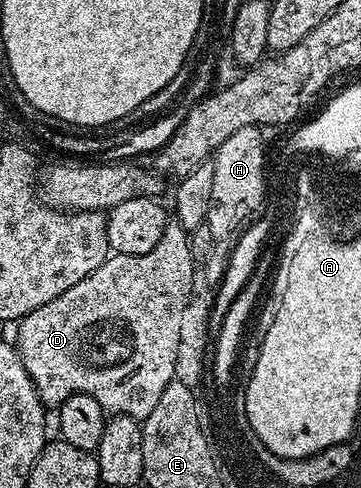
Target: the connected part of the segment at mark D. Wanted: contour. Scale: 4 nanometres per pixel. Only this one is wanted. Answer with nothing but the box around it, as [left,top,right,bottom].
[16,220,196,420]

